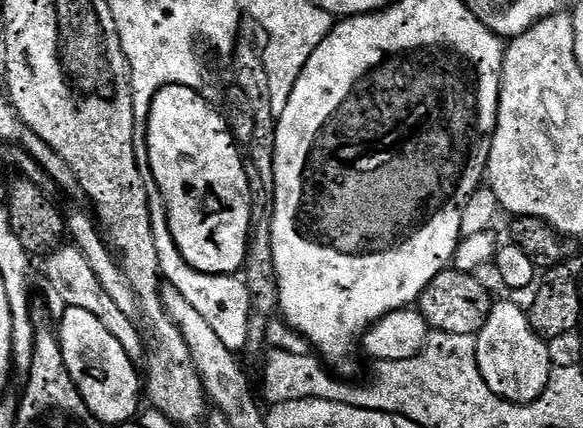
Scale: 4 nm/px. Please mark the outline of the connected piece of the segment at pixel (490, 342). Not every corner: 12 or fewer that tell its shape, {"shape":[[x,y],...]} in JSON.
{"shape":[[491,304],[476,334],[484,383],[530,405],[550,378],[551,347],[527,310]]}

